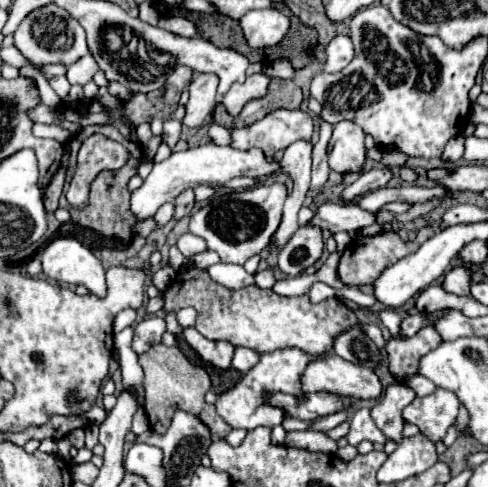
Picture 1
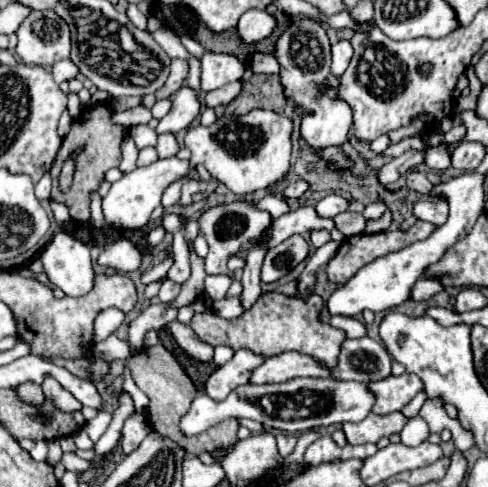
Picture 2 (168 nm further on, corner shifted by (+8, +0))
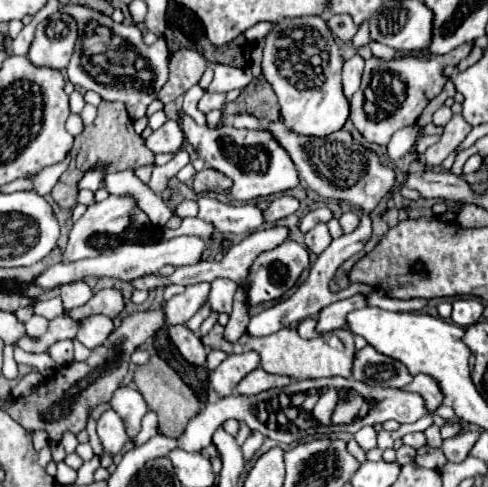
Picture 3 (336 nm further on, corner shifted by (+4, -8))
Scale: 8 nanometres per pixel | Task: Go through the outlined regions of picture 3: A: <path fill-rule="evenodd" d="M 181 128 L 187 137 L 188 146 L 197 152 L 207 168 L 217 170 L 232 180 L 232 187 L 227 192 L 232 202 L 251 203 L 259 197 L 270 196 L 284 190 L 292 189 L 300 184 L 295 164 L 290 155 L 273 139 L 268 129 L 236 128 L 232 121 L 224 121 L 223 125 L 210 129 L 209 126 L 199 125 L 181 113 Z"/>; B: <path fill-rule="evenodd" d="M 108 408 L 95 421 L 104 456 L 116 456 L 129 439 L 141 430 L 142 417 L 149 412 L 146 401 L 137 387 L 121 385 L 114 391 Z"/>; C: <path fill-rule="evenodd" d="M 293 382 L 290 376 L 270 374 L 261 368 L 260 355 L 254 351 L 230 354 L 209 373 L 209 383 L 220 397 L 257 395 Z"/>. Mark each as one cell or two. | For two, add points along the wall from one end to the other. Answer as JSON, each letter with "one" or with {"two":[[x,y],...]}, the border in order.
{"A":"one","B":{"two":[[111,407],[121,419],[129,438]]},"C":{"two":[[260,367],[252,369],[235,386],[234,393]]}}

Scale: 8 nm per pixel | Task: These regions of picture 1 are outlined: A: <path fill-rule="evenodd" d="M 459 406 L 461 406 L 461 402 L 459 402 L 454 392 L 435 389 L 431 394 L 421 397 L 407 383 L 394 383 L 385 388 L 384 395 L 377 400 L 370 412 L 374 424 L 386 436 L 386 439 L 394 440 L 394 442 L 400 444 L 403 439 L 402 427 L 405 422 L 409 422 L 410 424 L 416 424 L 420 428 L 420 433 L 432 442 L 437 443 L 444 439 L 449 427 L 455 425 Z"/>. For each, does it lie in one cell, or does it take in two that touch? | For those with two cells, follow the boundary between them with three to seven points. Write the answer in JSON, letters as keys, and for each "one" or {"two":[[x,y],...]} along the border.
{"A":{"two":[[416,394],[403,408],[402,417],[405,421]]}}

